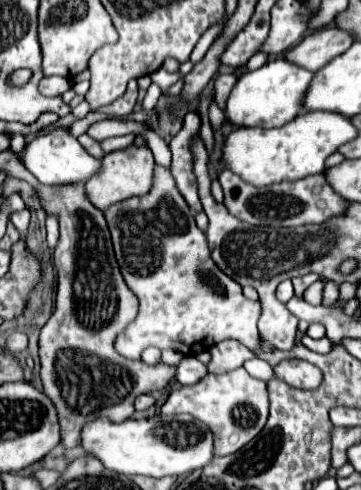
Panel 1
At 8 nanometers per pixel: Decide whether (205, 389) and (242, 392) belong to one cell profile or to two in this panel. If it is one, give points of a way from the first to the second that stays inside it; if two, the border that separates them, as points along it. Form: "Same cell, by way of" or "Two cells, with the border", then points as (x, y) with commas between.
Same cell, by way of (224, 397)

